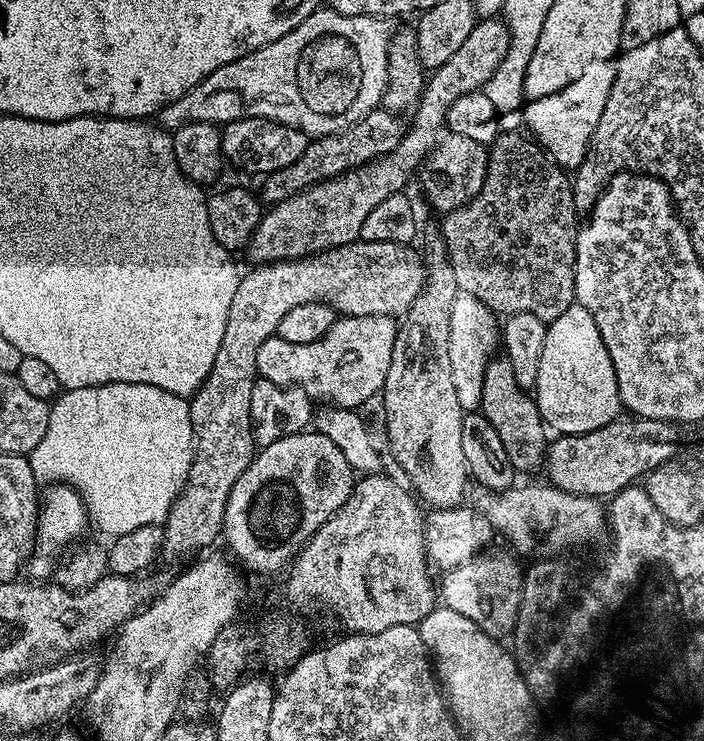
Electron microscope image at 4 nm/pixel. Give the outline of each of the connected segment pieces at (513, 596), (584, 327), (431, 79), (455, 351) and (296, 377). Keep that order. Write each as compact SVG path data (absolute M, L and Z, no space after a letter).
M481 554L471 556L464 564L451 568L443 573L444 581L439 581L438 596L443 607L470 618L488 636L504 638L516 627L524 572L508 556L488 556Z
M573 302L548 324L546 342L542 342L542 362L538 362L534 399L545 425L551 431L553 428L553 433L566 436L598 430L621 415L614 362L606 354L606 342L602 342L590 310L578 303Z
M477 19L474 30L470 30L470 38L466 38L466 42L454 50L452 57L446 58L441 68L435 69L427 77L424 93L410 116L412 124L410 120L410 127L393 152L363 168L353 168L334 180L313 184L311 188L295 192L290 198L271 205L261 215L254 234L248 239L246 253L252 259L251 263L257 265L272 264L275 260L303 260L305 256L314 256L330 248L355 244L360 239L362 222L366 222L370 210L374 210L378 202L386 202L386 198L403 193L408 179L415 172L417 175L418 169L428 159L429 152L436 147L445 131L444 119L449 106L458 102L462 94L481 91L494 70L498 70L502 58L506 58L506 50L510 50L510 34L503 19Z
M467 294L456 297L450 310L449 322L449 354L451 377L454 382L458 402L465 412L477 411L480 407L482 394L482 378L488 365L493 359L495 350L502 340L502 328L498 323L497 313L487 308L478 298Z
M340 316L314 342L286 342L274 335L258 346L259 379L295 386L313 401L338 408L359 409L383 390L389 352L394 346L397 321L390 316Z

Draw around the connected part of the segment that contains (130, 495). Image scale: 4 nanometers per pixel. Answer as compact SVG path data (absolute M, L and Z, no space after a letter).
M99 384L98 386L86 386L85 388L70 388L61 391L55 400L51 401L48 413L50 422L46 422L46 435L42 442L34 446L34 450L28 453L27 458L34 470L34 478L37 485L51 486L54 484L66 484L73 488L84 499L84 510L88 513L89 521L97 524L104 532L109 532L109 537L115 538L122 534L130 534L130 530L138 530L138 526L150 526L151 524L163 524L168 518L168 512L172 504L178 498L178 494L188 483L190 466L192 465L192 453L196 451L196 442L192 439L192 423L190 422L189 401L183 396L175 396L166 390L156 386L145 384Z

